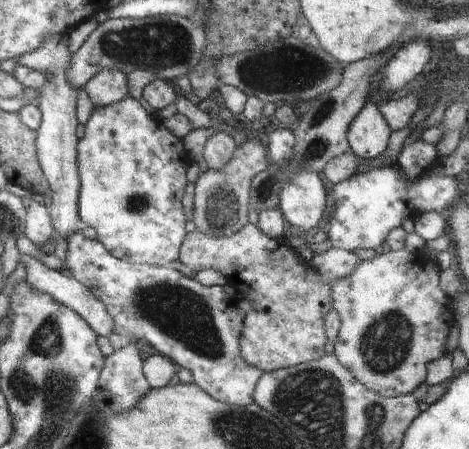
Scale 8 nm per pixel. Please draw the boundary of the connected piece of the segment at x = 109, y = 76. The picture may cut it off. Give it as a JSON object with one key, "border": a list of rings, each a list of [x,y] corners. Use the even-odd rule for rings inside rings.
{"border":[[[116,68],[98,72],[85,86],[95,108],[121,102],[128,96],[128,89],[126,75]]]}

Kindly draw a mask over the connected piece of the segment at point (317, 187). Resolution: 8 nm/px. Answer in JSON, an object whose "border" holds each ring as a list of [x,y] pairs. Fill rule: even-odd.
{"border":[[[299,168],[290,182],[284,184],[279,200],[279,210],[289,227],[309,232],[324,216],[328,184],[317,172]]]}

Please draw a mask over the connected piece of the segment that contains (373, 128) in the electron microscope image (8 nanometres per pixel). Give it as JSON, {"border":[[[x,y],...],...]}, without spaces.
{"border":[[[367,104],[347,131],[350,152],[360,159],[378,158],[388,148],[392,133],[376,104]]]}

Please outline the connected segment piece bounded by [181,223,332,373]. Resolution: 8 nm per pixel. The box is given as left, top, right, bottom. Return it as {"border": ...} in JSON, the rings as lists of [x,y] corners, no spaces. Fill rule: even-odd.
{"border":[[[248,223],[232,236],[206,236],[195,230],[188,232],[181,248],[182,264],[196,271],[212,269],[220,272],[236,289],[240,299],[248,300],[250,308],[245,312],[244,328],[240,332],[240,356],[244,362],[263,373],[306,362],[314,362],[325,354],[327,336],[324,322],[332,309],[331,285],[320,280],[310,268],[312,262],[301,257],[298,250],[284,238],[270,238],[254,224]]]}

